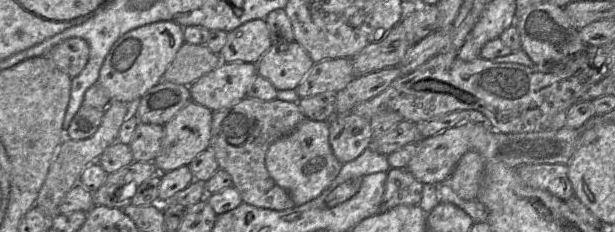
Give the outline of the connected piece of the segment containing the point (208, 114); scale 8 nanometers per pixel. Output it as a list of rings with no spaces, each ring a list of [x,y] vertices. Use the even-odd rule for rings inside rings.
[[[190,101],[164,125],[161,150],[154,160],[159,173],[173,171],[187,166],[201,152],[210,147],[213,112],[203,105]]]

